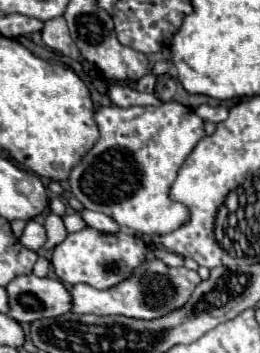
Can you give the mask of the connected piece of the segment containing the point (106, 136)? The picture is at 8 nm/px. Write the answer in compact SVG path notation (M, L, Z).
M178 101L162 103L158 107L128 107L128 109L108 105L100 107L94 119L100 129L100 139L92 147L92 151L84 155L82 161L72 169L70 187L74 197L86 209L106 213L120 227L126 227L130 231L148 237L166 235L168 231L176 231L176 227L182 227L188 221L188 207L184 207L184 203L170 199L170 187L178 175L178 169L184 165L186 157L194 151L196 143L206 135L204 121L190 107Z

